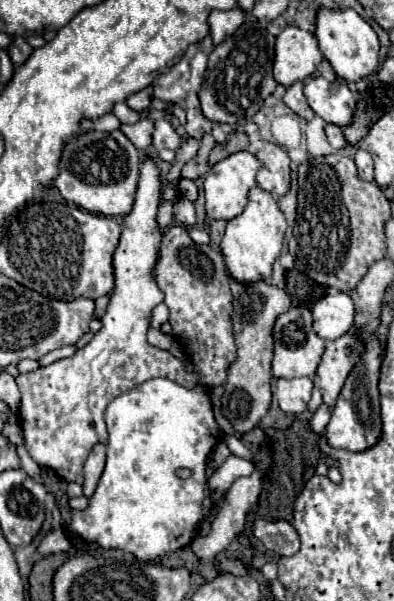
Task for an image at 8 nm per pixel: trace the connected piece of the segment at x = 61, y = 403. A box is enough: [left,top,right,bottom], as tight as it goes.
[16,154,200,484]

